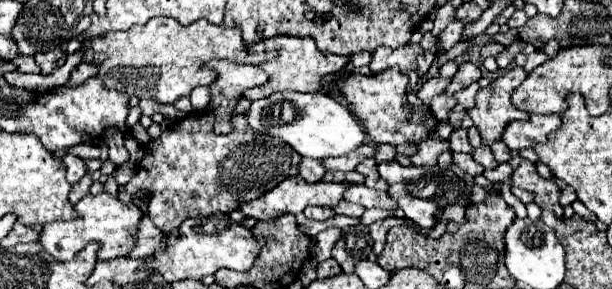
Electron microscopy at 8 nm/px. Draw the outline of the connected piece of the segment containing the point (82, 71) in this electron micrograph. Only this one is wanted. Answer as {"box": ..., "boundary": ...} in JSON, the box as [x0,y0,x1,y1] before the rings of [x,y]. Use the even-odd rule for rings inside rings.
{"box":[68,63,96,85],"boundary":[[[80,63],[80,65],[72,71],[68,85],[78,85],[78,83],[82,83],[84,79],[88,79],[88,77],[92,77],[92,75],[96,75],[96,67],[94,67],[92,63]]]}

